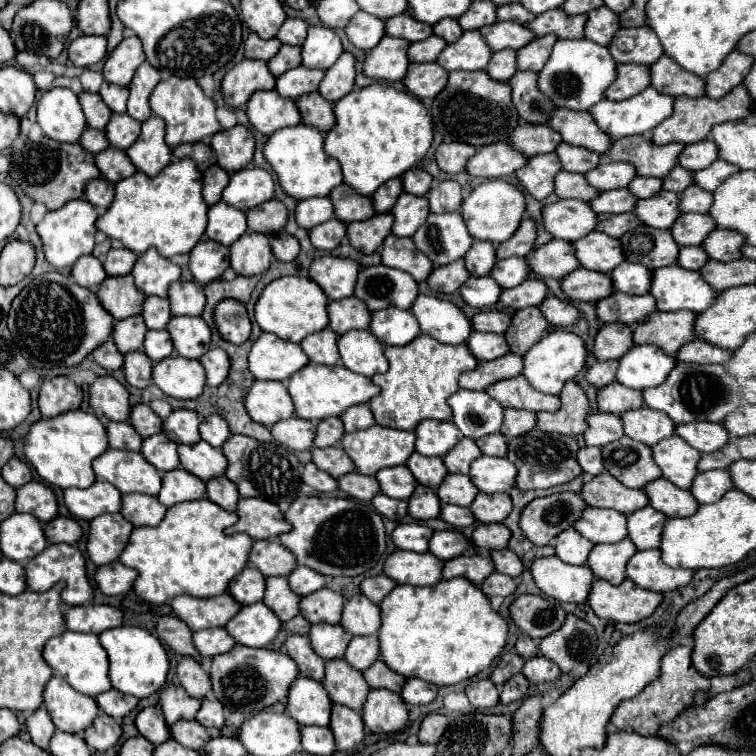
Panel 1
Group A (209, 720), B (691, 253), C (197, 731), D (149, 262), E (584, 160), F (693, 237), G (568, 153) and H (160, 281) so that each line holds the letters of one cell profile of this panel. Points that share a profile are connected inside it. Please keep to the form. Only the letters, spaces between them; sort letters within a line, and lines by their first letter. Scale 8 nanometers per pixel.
A
B
C
D H
E G
F

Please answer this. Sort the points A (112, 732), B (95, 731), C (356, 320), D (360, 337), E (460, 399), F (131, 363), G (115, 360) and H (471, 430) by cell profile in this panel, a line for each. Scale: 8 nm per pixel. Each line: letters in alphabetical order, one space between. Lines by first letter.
A B
C
D
E H
F
G

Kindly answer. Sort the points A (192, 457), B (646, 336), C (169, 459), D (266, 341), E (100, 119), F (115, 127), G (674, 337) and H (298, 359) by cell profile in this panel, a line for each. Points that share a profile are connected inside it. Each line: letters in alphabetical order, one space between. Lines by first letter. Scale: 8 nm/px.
A
B G
C
D H
E
F

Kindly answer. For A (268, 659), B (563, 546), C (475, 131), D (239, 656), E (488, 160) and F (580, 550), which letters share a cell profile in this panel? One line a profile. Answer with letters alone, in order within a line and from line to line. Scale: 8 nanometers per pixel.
A D
B F
C
E

